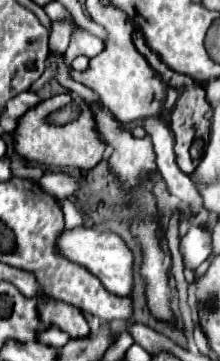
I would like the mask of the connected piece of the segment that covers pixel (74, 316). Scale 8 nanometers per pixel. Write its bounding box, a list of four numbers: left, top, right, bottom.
[38,299,90,337]

